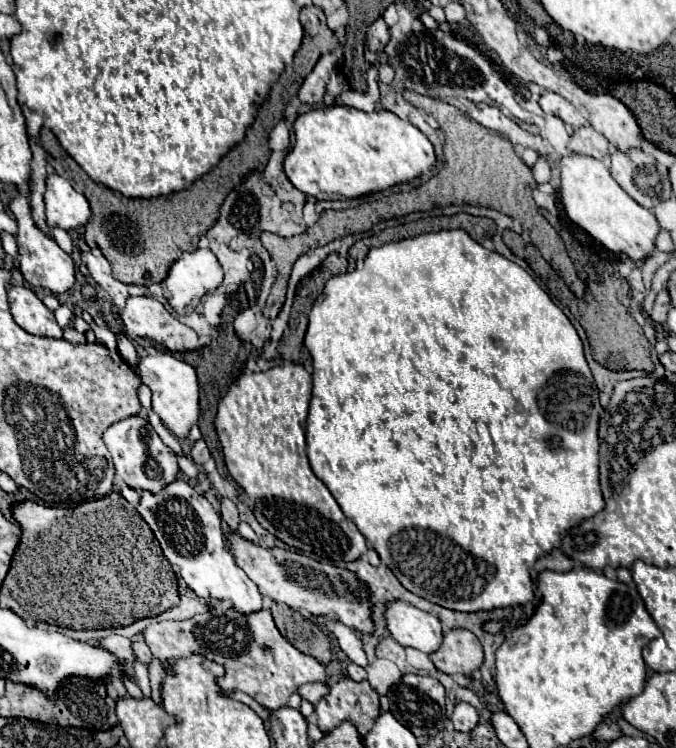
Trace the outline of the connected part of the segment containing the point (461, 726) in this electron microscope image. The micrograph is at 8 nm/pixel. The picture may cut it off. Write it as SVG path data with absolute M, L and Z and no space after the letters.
M456 703L454 713L450 715L450 721L454 723L456 731L472 731L472 727L476 727L478 719L480 717L470 703Z

